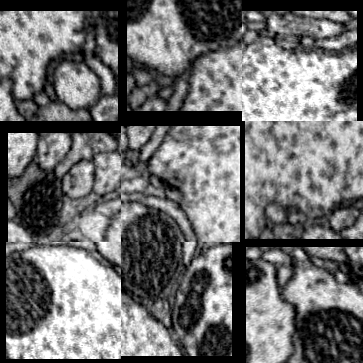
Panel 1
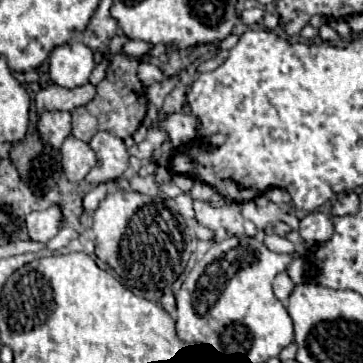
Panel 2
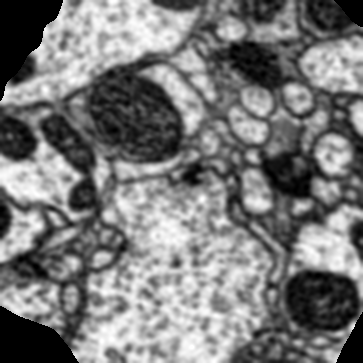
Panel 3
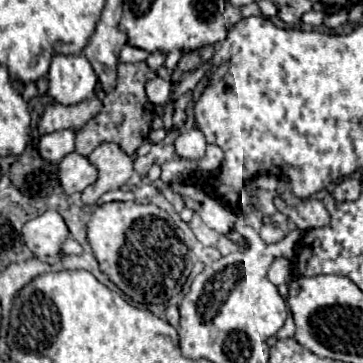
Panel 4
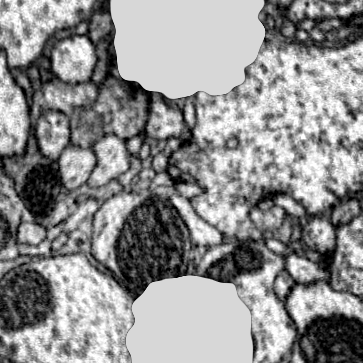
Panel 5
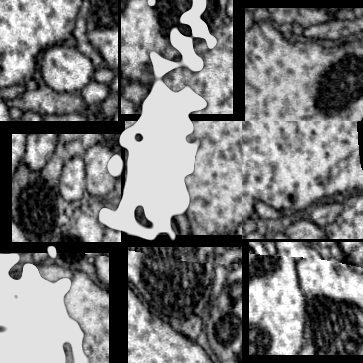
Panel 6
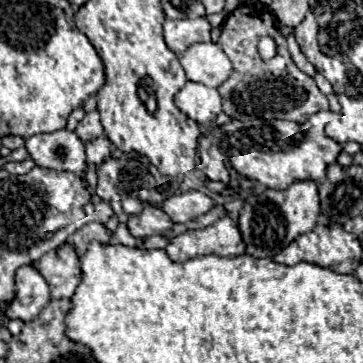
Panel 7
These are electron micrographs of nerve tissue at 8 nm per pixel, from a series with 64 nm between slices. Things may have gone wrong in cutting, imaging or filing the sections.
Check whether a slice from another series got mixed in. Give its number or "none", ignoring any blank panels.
7

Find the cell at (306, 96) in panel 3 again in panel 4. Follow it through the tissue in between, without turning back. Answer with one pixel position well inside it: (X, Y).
(56, 146)

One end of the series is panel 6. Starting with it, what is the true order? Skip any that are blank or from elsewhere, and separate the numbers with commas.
6, 1, 3, 5, 2, 4

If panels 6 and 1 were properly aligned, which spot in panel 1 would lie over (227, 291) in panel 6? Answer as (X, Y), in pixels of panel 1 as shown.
(192, 280)

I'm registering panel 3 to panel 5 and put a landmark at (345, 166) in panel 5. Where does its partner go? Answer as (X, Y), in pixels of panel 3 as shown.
(107, 326)

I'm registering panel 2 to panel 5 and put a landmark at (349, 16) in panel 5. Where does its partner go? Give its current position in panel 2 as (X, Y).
(356, 10)

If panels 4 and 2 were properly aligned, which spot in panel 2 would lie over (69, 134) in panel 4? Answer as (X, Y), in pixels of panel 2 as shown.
(69, 114)

